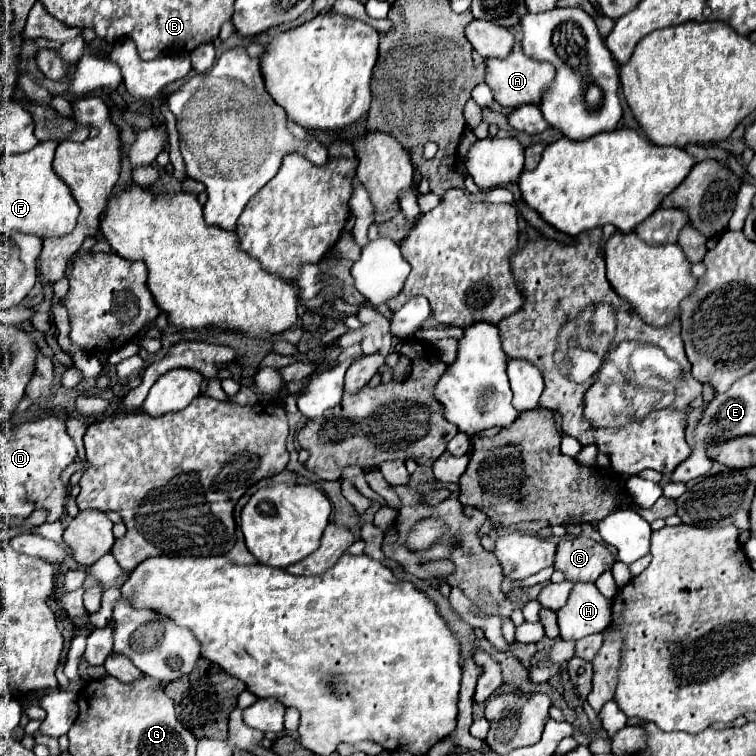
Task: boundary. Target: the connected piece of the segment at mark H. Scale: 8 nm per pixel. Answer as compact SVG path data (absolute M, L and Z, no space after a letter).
M577 582L567 604L557 612L563 640L579 640L603 632L611 624L613 598L605 598L595 582Z

